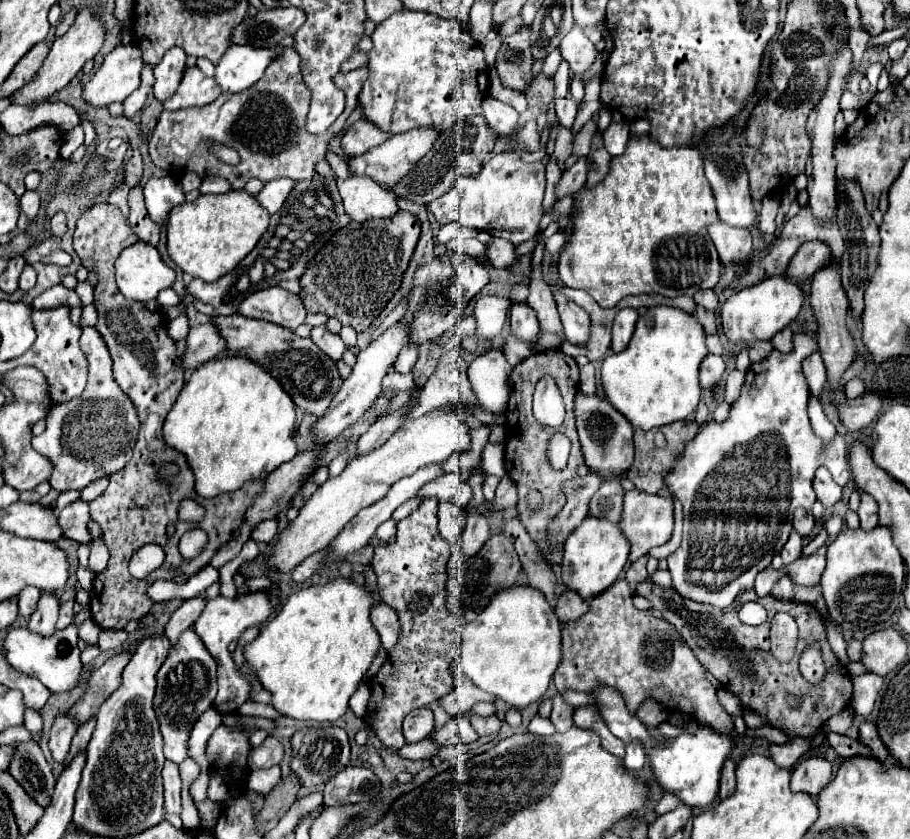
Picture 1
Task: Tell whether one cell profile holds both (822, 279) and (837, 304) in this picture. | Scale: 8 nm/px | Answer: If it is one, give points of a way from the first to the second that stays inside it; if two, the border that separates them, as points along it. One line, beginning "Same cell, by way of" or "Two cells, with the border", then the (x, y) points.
Same cell, by way of (830, 292)

